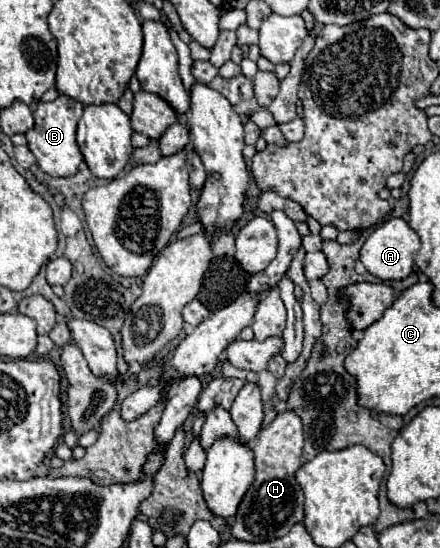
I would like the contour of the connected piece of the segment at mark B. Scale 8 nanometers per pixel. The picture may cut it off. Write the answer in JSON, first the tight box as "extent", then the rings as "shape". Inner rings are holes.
{"extent":[26,94,84,176],"shape":[[[60,94],[56,100],[52,102],[38,102],[38,106],[34,108],[34,128],[26,134],[28,138],[28,146],[32,150],[32,154],[36,156],[36,162],[40,166],[42,172],[50,174],[50,176],[74,176],[78,172],[80,162],[84,160],[78,144],[76,144],[76,124],[82,116],[84,104],[80,104],[78,100]]]}

